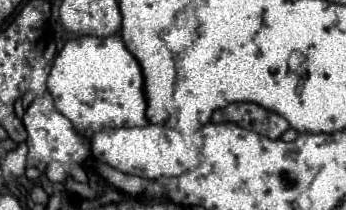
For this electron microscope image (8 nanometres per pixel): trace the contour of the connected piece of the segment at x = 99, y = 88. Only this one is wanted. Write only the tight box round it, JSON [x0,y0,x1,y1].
[47,34,149,138]

